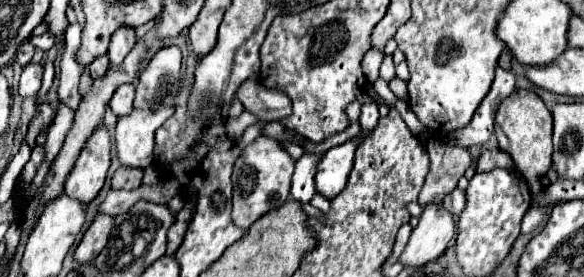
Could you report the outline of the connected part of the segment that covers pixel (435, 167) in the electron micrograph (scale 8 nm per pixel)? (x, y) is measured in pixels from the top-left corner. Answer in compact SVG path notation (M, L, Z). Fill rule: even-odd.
M428 145L426 151L430 155L430 171L426 175L424 187L418 197L418 203L422 207L428 203L442 203L444 195L456 189L458 179L474 163L470 151L462 147Z

